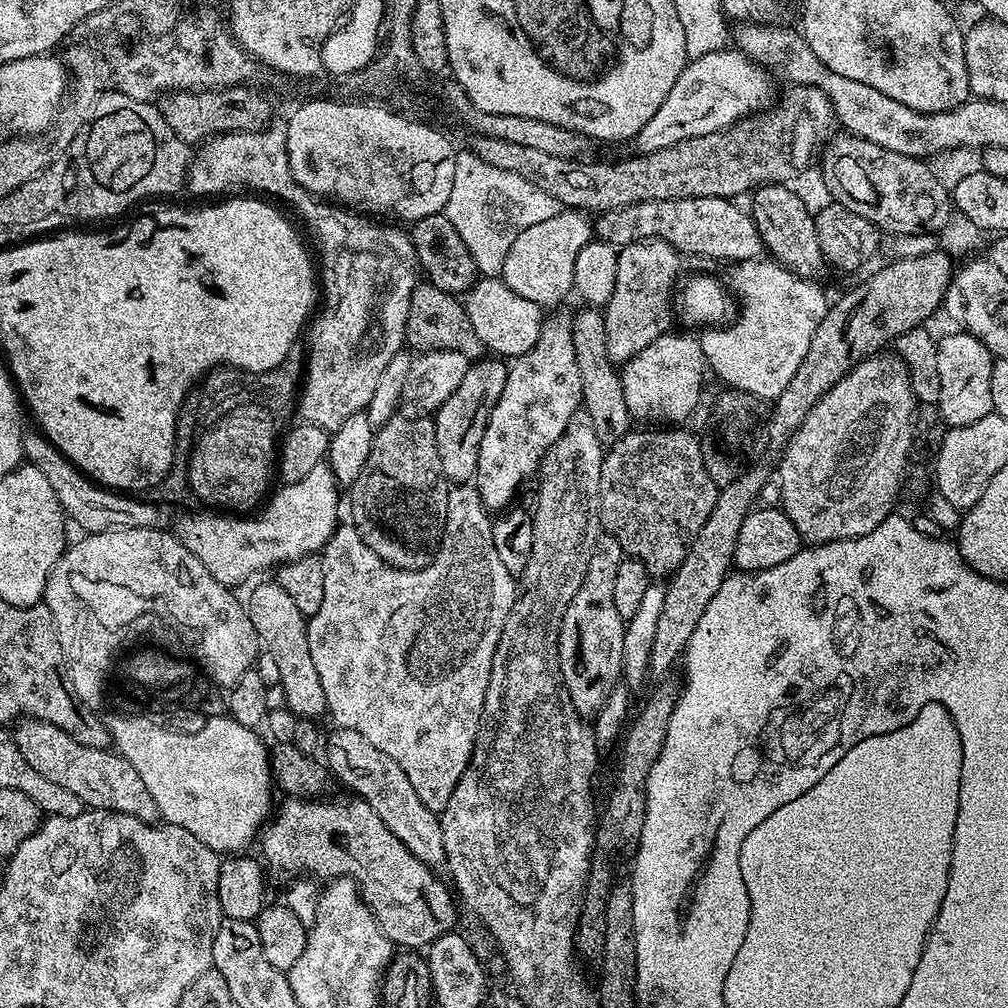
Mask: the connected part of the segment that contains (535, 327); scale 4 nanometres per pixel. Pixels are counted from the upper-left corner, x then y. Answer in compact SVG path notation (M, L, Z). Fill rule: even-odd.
M499 278L477 279L468 289L462 303L470 318L470 326L474 326L474 334L478 334L489 353L500 358L526 354L538 341L539 330L546 317L540 305L526 298L518 298L514 290L510 290L510 286L506 286Z

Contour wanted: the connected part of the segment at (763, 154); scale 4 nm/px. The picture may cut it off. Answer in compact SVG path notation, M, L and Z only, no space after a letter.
M793 84L787 90L789 92L781 100L779 97L763 112L746 116L729 128L723 128L714 134L702 134L698 138L686 138L682 142L674 142L674 146L666 150L632 154L629 155L629 160L616 160L613 164L587 164L589 161L584 158L579 160L553 158L551 154L489 136L476 136L470 148L478 158L482 158L482 162L490 162L490 166L498 166L498 170L518 174L518 178L526 178L530 186L538 186L538 190L550 194L550 198L559 202L561 209L579 210L585 214L613 212L616 208L625 208L647 200L673 200L699 196L740 198L736 196L742 195L743 192L751 193L766 184L787 185L789 182L794 182L792 180L798 179L815 160L817 163L821 159L829 140L837 135L836 110L830 98L826 98L822 90L805 84Z

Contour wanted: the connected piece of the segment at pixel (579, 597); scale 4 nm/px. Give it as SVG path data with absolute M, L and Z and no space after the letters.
M602 534L594 542L594 550L590 550L590 562L586 562L586 574L582 574L582 586L578 586L578 594L570 598L570 606L562 614L560 633L558 634L558 662L560 673L564 679L564 688L570 694L570 702L574 710L578 710L581 718L594 718L598 710L602 710L602 702L621 681L624 670L622 662L622 638L625 621L622 614L614 606L614 581L618 575L618 566L625 560L624 547L618 538Z

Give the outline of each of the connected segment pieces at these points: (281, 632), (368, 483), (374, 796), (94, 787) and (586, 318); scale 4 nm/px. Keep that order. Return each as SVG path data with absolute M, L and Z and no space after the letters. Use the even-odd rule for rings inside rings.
M274 580L254 587L248 600L246 596L244 605L261 645L277 663L279 684L286 694L287 708L301 719L316 720L320 715L323 717L327 713L325 695L318 670L311 661L306 617L298 610L291 597L287 596L286 590Z
M397 414L390 417L380 428L375 429L372 437L370 458L366 458L366 466L362 466L362 474L358 474L358 478L350 485L350 492L352 492L352 516L350 516L350 522L356 527L358 534L362 534L362 542L366 542L366 546L370 546L370 550L374 550L374 554L378 554L378 558L382 558L382 562L386 562L391 568L401 568L402 570L418 570L419 568L424 568L436 556L436 551L440 548L440 540L444 537L444 523L446 522L448 490L450 487L449 481L444 478L442 458L438 458L435 419L428 414L416 415L420 416L403 416L403 414Z
M339 726L333 729L333 732L330 734L328 732L326 736L328 750L326 767L329 773L335 779L337 776L352 791L349 793L353 797L365 800L370 810L374 810L374 814L378 814L378 818L382 818L382 822L390 826L390 834L394 834L394 838L398 838L398 842L402 842L402 846L406 846L406 850L410 850L414 858L422 861L427 868L443 869L446 861L439 815L431 812L423 804L422 798L418 798L402 766L398 766L394 758L382 754L378 746L373 746L366 738L362 738L358 730Z
M27 718L15 725L14 739L22 758L26 758L26 762L30 762L38 774L78 794L78 798L89 809L130 814L147 824L155 824L161 819L154 797L150 790L146 790L146 782L142 782L142 774L138 774L138 770L134 770L134 766L130 766L128 759L119 752L82 746L82 742L70 738L66 730L58 730L58 726L50 726L50 722Z
M593 306L582 308L580 313L575 313L572 321L575 357L582 380L582 408L590 414L590 420L594 422L594 430L601 444L611 446L629 432L633 427L634 419L627 408L621 373L606 350L606 326L603 311Z

